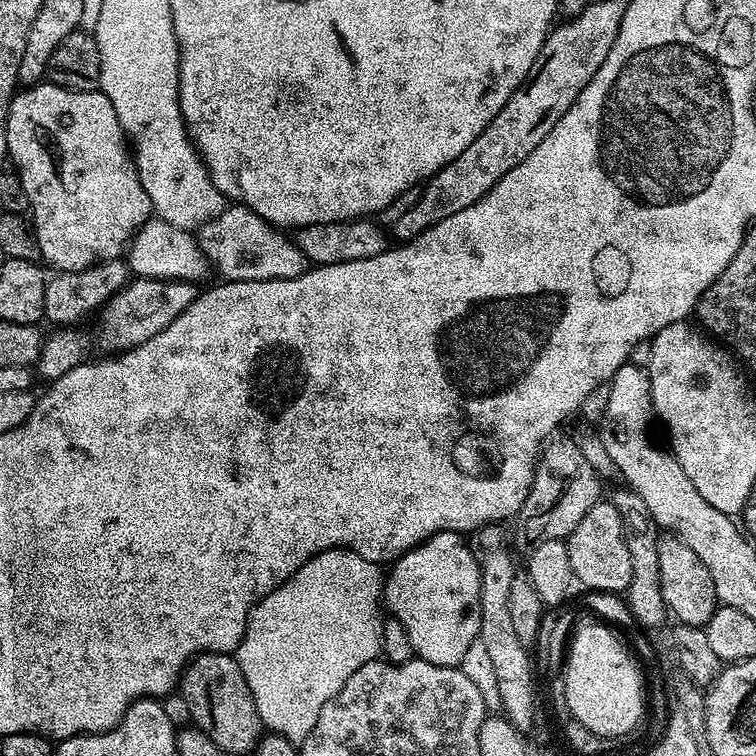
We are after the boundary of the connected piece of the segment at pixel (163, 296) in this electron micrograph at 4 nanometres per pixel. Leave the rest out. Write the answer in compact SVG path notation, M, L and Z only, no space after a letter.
M133 279L122 291L115 292L99 313L101 346L116 354L142 342L150 342L150 338L166 330L166 326L170 326L170 322L174 322L197 295L197 285L187 280Z

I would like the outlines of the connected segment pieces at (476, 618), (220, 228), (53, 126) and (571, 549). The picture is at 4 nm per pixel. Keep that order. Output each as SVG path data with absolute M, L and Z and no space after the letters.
M436 532L405 556L399 556L391 565L392 573L389 576L387 573L382 580L383 607L406 626L413 653L434 666L457 667L466 650L470 650L470 642L480 638L480 563L476 561L475 551L464 545L464 540L465 537L458 532Z
M233 203L225 207L218 218L206 222L198 229L200 249L209 265L221 272L225 281L285 280L298 278L307 272L310 262L302 250L298 250L295 239L285 234L276 225L262 219L244 204Z
M41 82L24 86L13 95L8 103L8 121L6 122L6 142L8 156L13 160L14 171L20 176L22 189L29 198L30 223L36 233L36 241L40 247L40 260L49 269L56 272L77 272L83 268L93 268L95 264L103 264L106 260L119 260L127 253L132 237L143 228L144 223L153 219L152 203L140 181L136 169L136 161L130 151L130 141L124 134L123 126L118 122L118 114L114 114L114 106L110 106L110 98L99 90L95 92L72 92L68 88L60 88L51 82Z
M607 499L597 500L590 510L586 510L582 522L567 537L570 566L574 566L574 574L585 589L592 588L593 593L614 592L623 593L630 586L632 562L630 550L626 546L622 518L618 510Z

